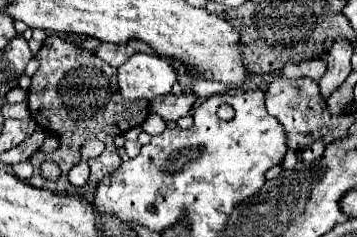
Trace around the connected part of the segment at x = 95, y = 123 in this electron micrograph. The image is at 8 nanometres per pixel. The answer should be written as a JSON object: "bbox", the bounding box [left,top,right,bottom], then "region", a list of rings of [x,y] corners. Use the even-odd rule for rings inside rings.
{"bbox":[29,35,149,197],"region":[[[49,35],[47,41],[43,43],[41,51],[37,53],[37,57],[41,67],[39,71],[31,77],[31,87],[29,87],[29,113],[35,119],[35,123],[53,133],[59,141],[59,149],[51,155],[37,155],[31,157],[33,163],[33,177],[29,179],[29,185],[37,187],[37,189],[47,189],[59,195],[81,195],[81,197],[89,197],[97,183],[113,173],[119,165],[121,165],[121,157],[115,153],[115,143],[113,139],[117,135],[123,135],[127,129],[137,127],[145,121],[145,117],[149,115],[149,101],[131,101],[127,103],[117,87],[117,69],[109,67],[105,61],[101,61],[95,53],[87,51],[87,49],[79,49],[73,43],[61,39],[59,35]],[[87,137],[97,137],[105,143],[105,151],[103,155],[99,155],[97,159],[89,161],[89,181],[83,187],[73,187],[67,179],[67,173],[71,171],[73,165],[77,165],[81,161],[81,143]],[[45,159],[55,161],[63,175],[59,181],[49,183],[45,179],[41,179],[39,175],[39,167]]]}

